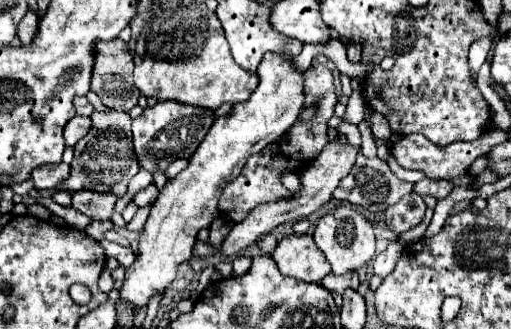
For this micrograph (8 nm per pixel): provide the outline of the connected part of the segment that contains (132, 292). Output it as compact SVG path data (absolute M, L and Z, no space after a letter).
M284 52L264 54L256 70L260 84L250 100L234 104L226 116L214 122L198 150L190 156L188 168L172 178L158 194L140 234L138 256L126 270L126 280L120 290L122 300L128 300L134 308L140 308L148 304L152 294L168 288L176 276L178 264L190 260L198 230L208 228L220 214L218 200L222 188L240 174L250 156L260 154L266 146L274 144L296 122L304 106L304 70L298 70L294 62L296 58Z

